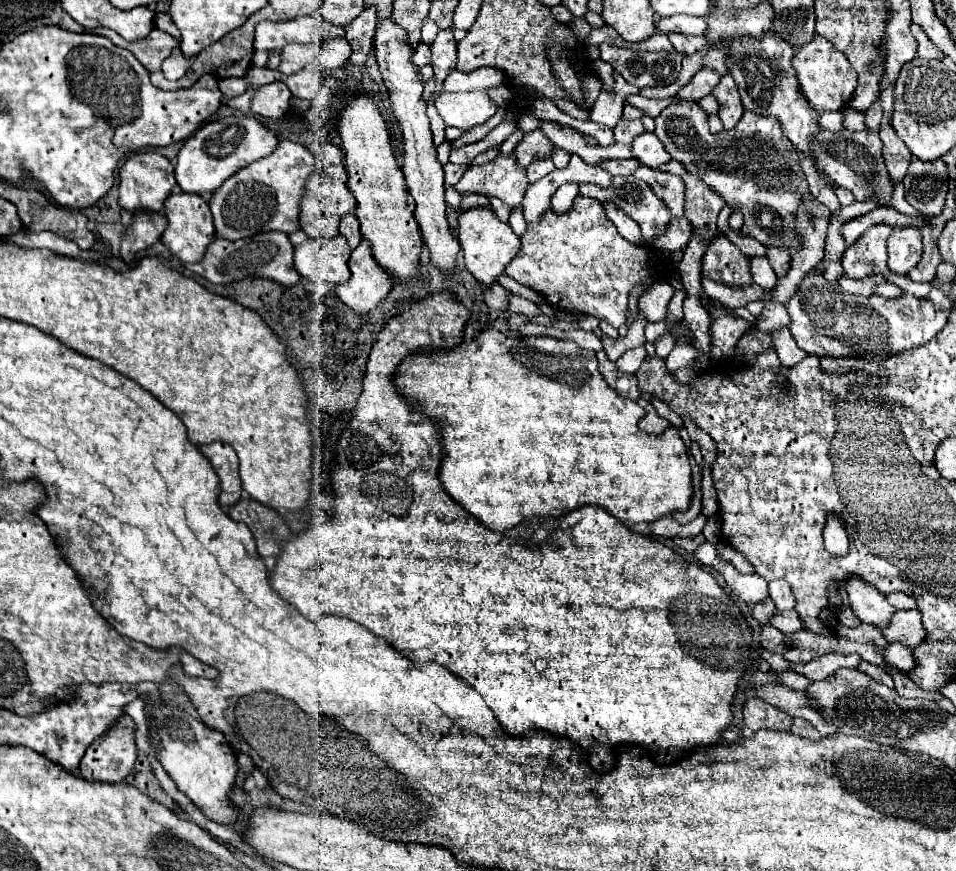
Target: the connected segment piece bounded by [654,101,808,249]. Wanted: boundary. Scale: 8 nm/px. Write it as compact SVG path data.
M672 103L656 117L656 137L664 143L672 159L680 161L684 169L698 175L714 193L718 193L730 209L744 215L742 233L758 239L766 247L800 249L794 237L796 205L802 193L808 191L808 181L800 171L800 159L792 143L784 137L776 117L758 113L744 113L738 129L712 135L708 131L708 115L698 103Z

